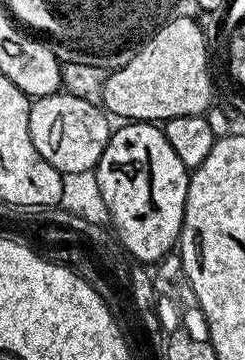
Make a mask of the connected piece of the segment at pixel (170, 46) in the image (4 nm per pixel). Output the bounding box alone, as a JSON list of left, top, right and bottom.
[102,18,212,124]

